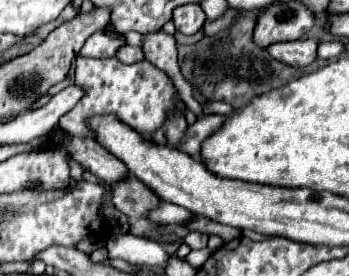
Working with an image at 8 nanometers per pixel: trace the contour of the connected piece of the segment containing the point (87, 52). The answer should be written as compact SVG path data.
M102 31L94 33L90 36L80 54L84 57L106 58L116 56L116 52L124 46L126 42L122 38L109 38Z

